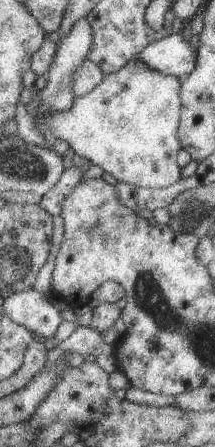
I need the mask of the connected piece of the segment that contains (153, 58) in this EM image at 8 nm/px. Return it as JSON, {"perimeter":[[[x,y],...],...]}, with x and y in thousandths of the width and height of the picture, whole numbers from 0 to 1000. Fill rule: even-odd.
{"perimeter":[[[828,72],[707,94],[633,132],[674,139],[707,157],[856,179],[912,157],[926,119],[921,107],[902,112],[884,92]]]}

